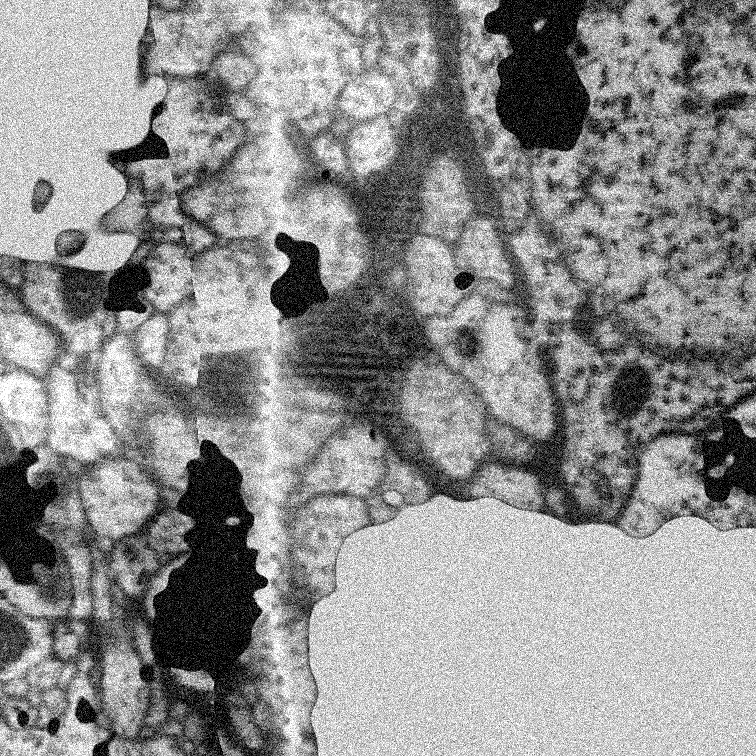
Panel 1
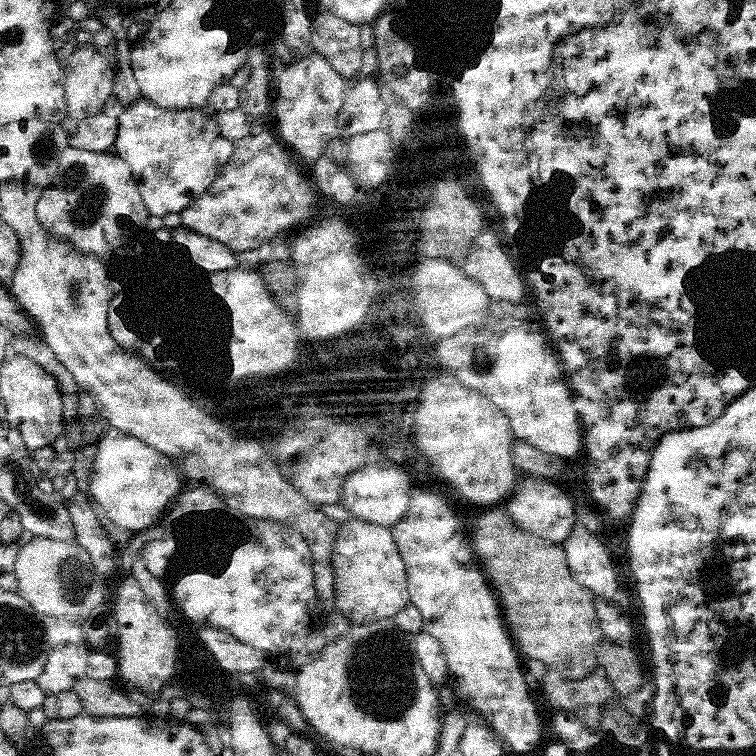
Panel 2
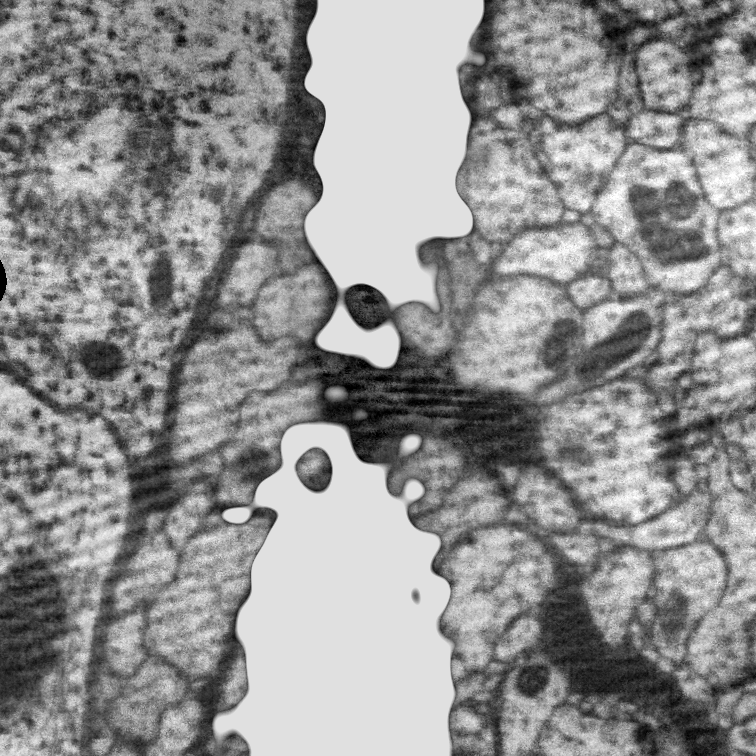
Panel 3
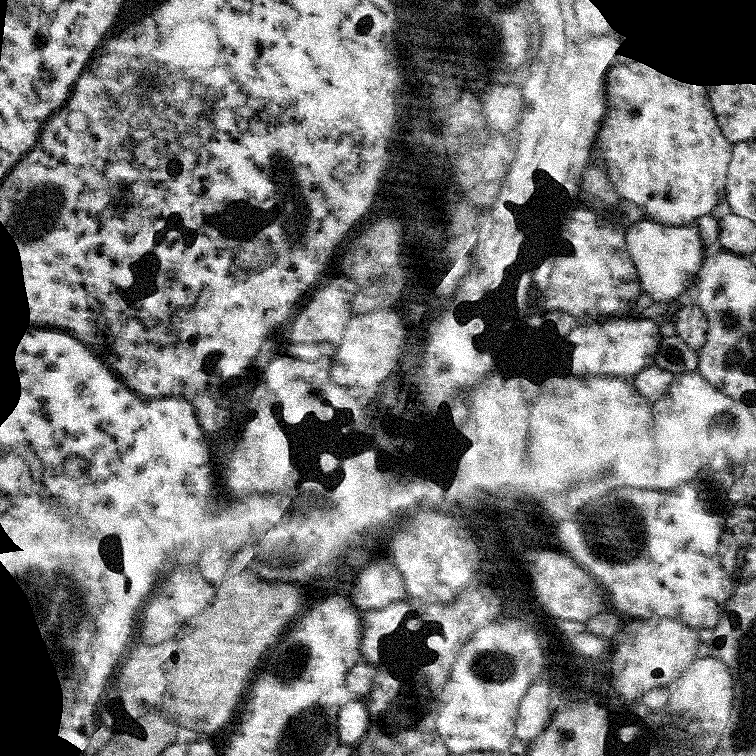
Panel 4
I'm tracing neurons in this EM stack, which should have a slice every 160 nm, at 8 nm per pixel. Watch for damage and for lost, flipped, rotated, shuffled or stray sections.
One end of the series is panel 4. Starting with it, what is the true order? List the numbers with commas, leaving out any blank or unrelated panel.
4, 3, 2, 1

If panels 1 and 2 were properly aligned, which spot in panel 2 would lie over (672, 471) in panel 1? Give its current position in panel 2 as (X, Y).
(690, 472)

